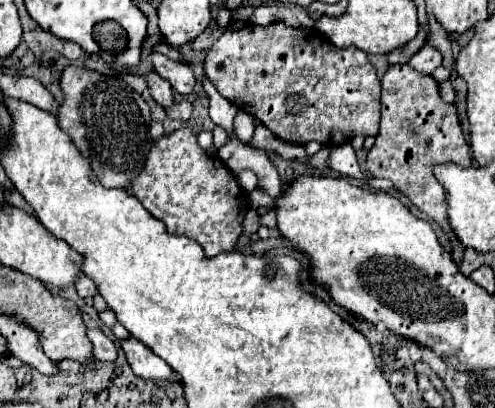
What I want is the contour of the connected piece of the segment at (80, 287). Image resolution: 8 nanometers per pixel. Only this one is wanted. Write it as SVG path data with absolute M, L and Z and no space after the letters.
M80 276L80 280L78 280L78 284L76 284L76 290L78 290L78 294L80 294L82 298L86 298L86 296L94 296L94 294L98 294L98 288L96 288L96 284L94 284L94 280L90 280L88 276Z

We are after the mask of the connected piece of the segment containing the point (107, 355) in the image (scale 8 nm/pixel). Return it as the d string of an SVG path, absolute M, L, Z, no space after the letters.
M88 330L90 342L94 344L94 358L102 362L114 362L116 360L116 346L110 338L106 338L100 330Z

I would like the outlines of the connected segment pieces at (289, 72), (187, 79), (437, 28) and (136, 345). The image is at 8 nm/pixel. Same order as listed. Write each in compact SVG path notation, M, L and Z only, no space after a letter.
M282 22L268 26L248 24L240 30L226 30L222 34L206 54L204 72L226 100L258 118L276 138L288 144L304 146L316 140L324 146L342 146L358 134L364 138L378 134L380 80L374 66L368 62L366 52L360 48L336 48L322 36L308 40L308 34L302 28L292 28Z
M152 54L152 64L154 64L156 72L162 78L166 78L178 94L190 94L190 90L196 84L196 78L194 78L194 72L190 66L170 60L164 54Z
M430 16L430 38L428 38L428 44L438 48L444 56L444 66L446 68L452 68L452 50L450 50L450 38L448 34L442 30L442 26Z
M136 338L122 340L122 350L126 352L128 364L134 370L134 374L142 380L170 380L174 376L174 370L158 358L152 350L148 350L146 344L142 344Z

